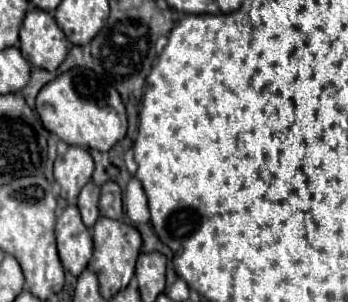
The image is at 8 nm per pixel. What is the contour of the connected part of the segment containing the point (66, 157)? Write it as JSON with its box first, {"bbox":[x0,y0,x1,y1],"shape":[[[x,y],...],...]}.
{"bbox":[54,147,94,205],"shape":[[[68,147],[68,151],[62,157],[56,157],[54,161],[54,179],[62,187],[60,197],[64,197],[70,205],[74,205],[82,185],[90,181],[92,171],[94,161],[90,153],[82,147]]]}

